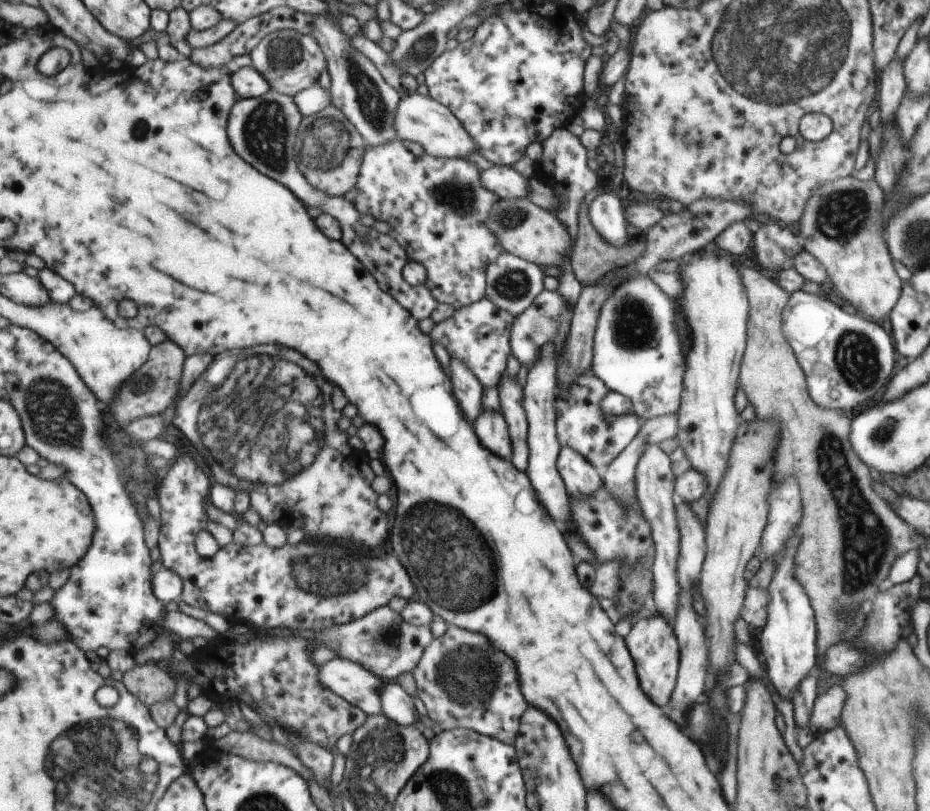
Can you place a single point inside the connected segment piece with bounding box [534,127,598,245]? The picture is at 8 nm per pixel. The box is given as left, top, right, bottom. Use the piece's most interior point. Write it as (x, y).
(563, 167)

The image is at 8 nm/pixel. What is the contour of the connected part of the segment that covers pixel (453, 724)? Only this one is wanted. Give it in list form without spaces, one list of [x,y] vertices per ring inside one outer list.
[[[448,626],[447,632],[424,650],[412,673],[428,717],[443,731],[466,728],[514,745],[528,700],[522,695],[514,660],[494,648],[485,635]]]

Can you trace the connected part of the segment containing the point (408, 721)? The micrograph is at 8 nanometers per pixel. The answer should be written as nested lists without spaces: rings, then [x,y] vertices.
[[[385,682],[380,701],[381,713],[393,722],[405,726],[420,724],[420,717],[414,706],[413,698],[398,683]]]

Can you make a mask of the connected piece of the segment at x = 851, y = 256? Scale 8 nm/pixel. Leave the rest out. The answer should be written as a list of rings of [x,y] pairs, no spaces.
[[[851,175],[826,182],[809,199],[804,216],[799,219],[800,235],[805,242],[805,250],[824,266],[838,293],[842,294],[859,313],[866,314],[874,321],[882,320],[886,314],[893,313],[900,301],[900,290],[903,290],[902,282],[894,270],[892,258],[886,248],[886,210],[885,192],[875,180],[862,181]]]

